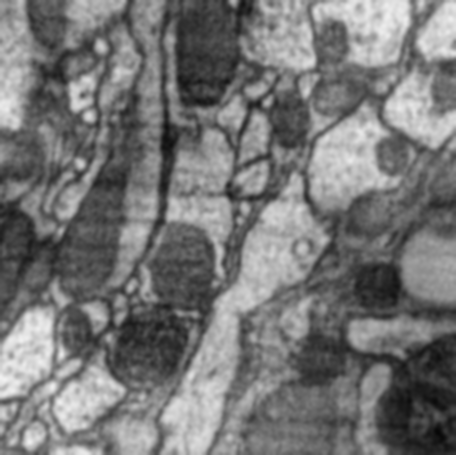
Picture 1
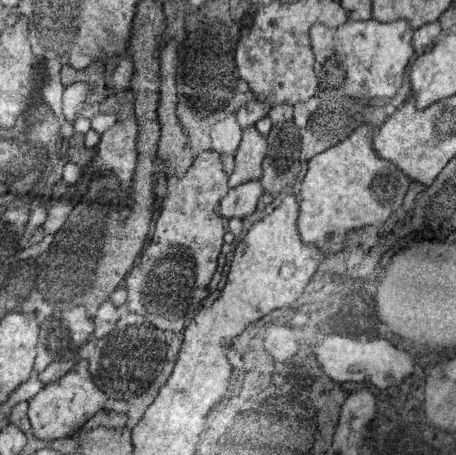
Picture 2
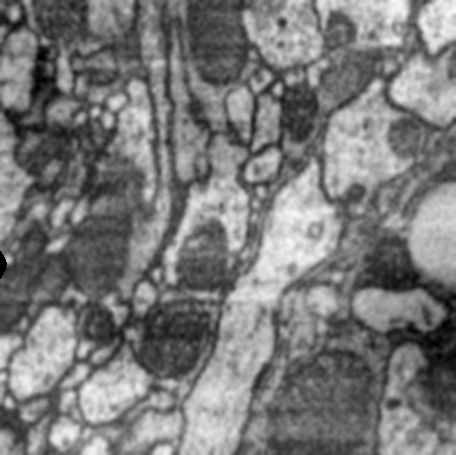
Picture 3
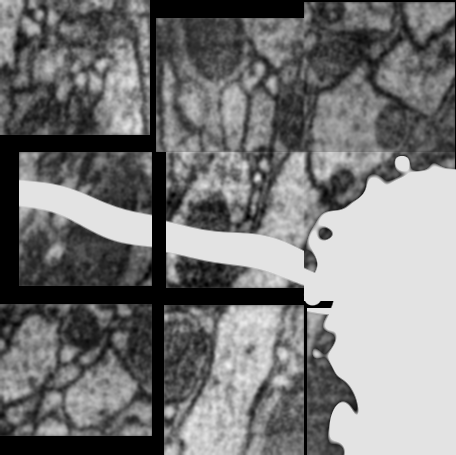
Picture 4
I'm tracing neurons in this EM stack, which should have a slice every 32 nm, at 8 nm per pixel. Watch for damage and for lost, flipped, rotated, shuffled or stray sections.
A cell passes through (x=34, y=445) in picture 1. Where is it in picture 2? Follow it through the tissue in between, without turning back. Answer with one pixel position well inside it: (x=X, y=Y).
(x=11, y=442)

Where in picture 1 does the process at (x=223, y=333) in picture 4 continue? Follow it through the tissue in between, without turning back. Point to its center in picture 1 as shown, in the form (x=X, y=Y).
(x=279, y=253)

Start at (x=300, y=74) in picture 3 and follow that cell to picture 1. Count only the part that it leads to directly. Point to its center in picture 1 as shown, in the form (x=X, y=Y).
(x=287, y=82)

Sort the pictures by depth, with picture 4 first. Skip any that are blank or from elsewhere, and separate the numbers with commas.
4, 3, 2, 1

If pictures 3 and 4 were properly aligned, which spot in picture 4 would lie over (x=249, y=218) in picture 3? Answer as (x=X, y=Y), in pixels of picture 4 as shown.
(x=251, y=189)

